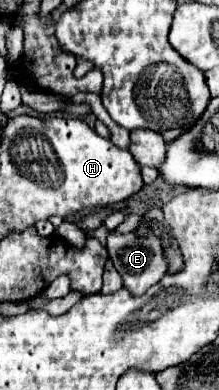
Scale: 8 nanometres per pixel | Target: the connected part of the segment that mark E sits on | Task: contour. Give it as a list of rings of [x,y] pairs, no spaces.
[[[109,232],[107,236],[107,250],[109,250],[109,258],[115,266],[115,270],[121,274],[123,278],[123,286],[127,286],[127,290],[131,290],[131,294],[143,294],[149,286],[157,284],[165,274],[167,274],[167,260],[165,260],[165,252],[163,246],[159,242],[157,236],[137,236],[135,232]]]

